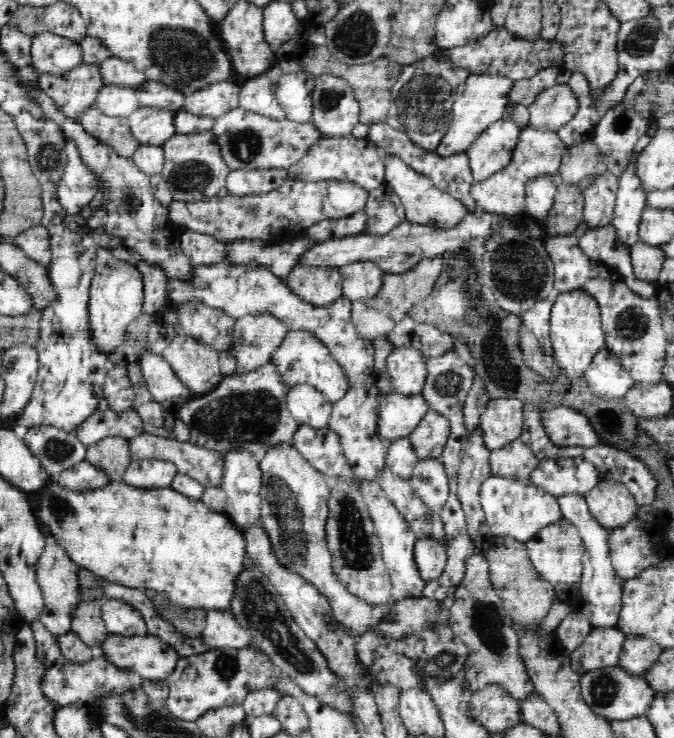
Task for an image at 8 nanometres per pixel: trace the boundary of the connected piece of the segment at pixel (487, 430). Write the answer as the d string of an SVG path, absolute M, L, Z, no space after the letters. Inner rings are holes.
M491 400L482 417L484 447L497 451L521 438L525 410L518 400Z

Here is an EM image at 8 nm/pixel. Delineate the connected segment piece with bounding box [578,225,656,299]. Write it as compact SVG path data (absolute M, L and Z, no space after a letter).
M604 227L595 231L586 231L578 239L578 246L584 255L592 261L599 261L606 268L616 272L618 278L626 284L632 293L645 297L653 297L656 285L639 282L633 274L631 255L626 247L616 247L613 242L616 239L614 227Z

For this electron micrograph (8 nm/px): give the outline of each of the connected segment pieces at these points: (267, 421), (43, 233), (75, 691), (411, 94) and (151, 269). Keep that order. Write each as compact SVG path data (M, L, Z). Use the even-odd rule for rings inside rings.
M272 363L246 375L226 375L209 393L193 396L173 415L190 428L190 442L221 454L240 448L260 455L266 446L292 441L298 423L288 409L290 387L280 381Z
M36 226L21 232L18 236L7 238L18 251L37 264L50 267L52 249L48 231L44 227Z
M40 623L31 626L34 635L34 646L37 664L39 664L39 674L37 675L36 685L44 696L50 701L52 706L64 707L74 705L95 710L107 720L107 708L105 704L113 696L122 696L126 693L144 690L146 680L132 672L120 671L116 667L106 663L102 656L94 655L89 663L83 665L70 664L66 657L61 653L57 643L57 638L51 635Z
M434 56L412 66L402 67L391 88L388 114L385 120L390 126L405 132L412 142L429 151L436 150L453 119L453 104L465 91L468 73L455 70L444 62L437 62Z
M136 264L135 268L143 279L143 308L141 313L156 316L169 307L165 292L167 277L160 268L148 264Z

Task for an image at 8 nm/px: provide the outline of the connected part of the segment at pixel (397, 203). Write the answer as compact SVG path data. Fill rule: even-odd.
M392 190L370 191L363 210L366 224L362 234L373 237L384 236L407 220L401 198Z

